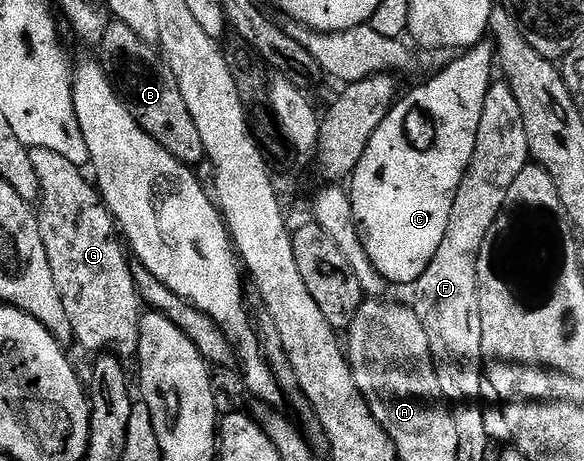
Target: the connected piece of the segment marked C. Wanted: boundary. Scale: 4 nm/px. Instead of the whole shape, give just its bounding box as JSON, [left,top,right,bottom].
[348,42,495,286]

